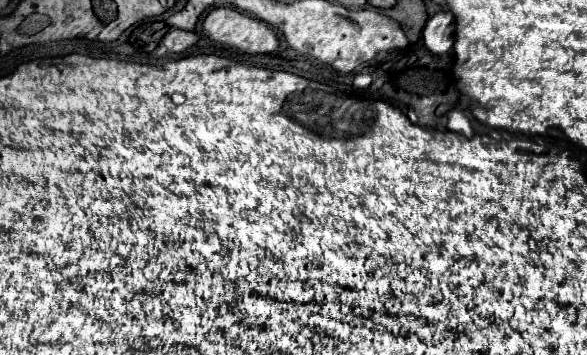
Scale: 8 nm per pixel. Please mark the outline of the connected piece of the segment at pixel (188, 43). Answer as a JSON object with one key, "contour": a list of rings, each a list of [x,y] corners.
{"contour":[[[172,28],[172,30],[164,36],[162,44],[164,44],[170,52],[180,54],[180,52],[192,48],[194,44],[198,44],[198,40],[200,40],[200,36],[198,36],[196,32],[186,32],[186,30],[174,30],[174,28]]]}

